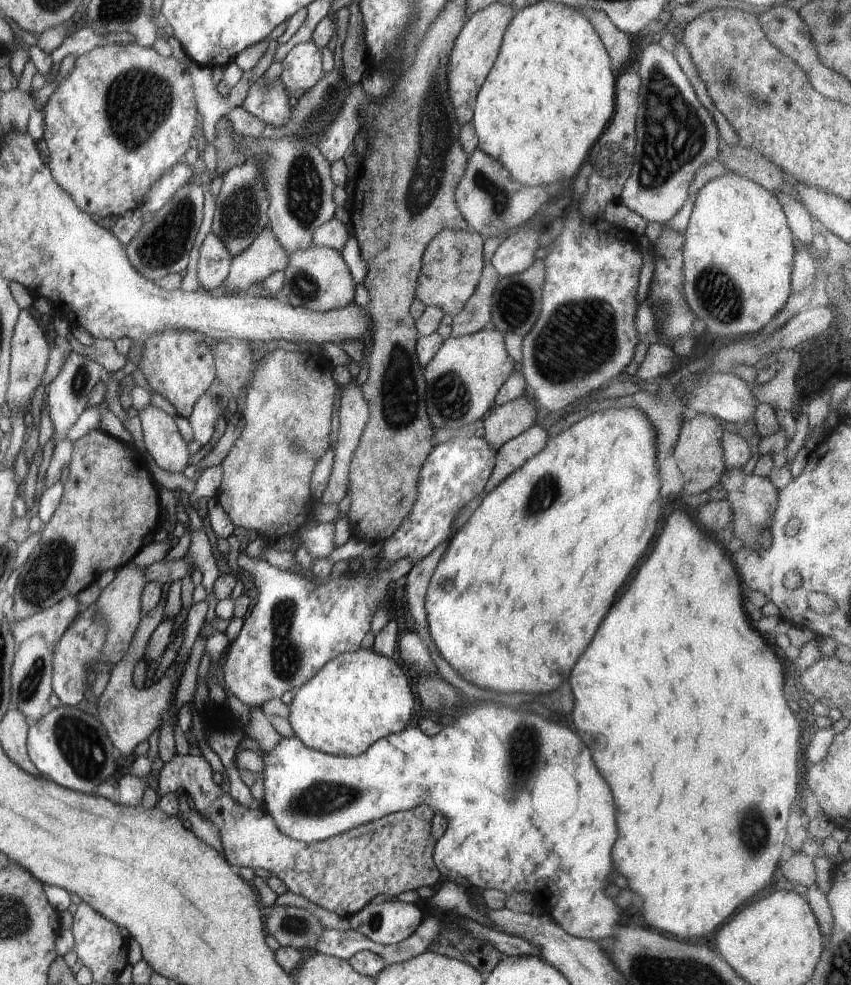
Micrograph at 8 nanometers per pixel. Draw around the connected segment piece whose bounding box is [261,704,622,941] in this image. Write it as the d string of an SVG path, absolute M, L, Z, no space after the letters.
M470 704L470 708L462 706L460 718L454 724L452 722L444 724L444 728L434 736L424 734L419 728L413 729L407 726L402 732L392 733L377 740L370 745L370 748L366 749L364 754L357 757L331 755L311 749L296 735L289 738L282 737L270 752L262 755L264 768L261 777L265 788L263 809L273 816L280 832L294 840L303 843L315 843L342 834L355 826L378 820L399 810L407 811L420 805L432 806L434 812L443 812L448 820L446 832L437 840L433 850L433 859L441 872L442 880L463 886L469 892L481 893L486 889L498 889L506 894L526 891L538 900L544 897L544 902L550 902L550 908L554 906L553 919L569 935L581 939L597 941L602 940L602 938L610 938L614 936L616 926L622 924L622 922L618 922L620 916L622 916L622 910L616 908L616 900L602 894L604 888L610 882L610 874L612 874L612 856L610 856L610 852L612 852L612 846L618 838L618 828L616 828L616 820L614 820L612 792L610 792L606 780L600 776L596 764L592 762L586 744L582 744L582 740L565 726L552 724L548 720L544 722L544 718L540 718L536 714L528 716L524 712L518 712L518 710L512 710L512 708L506 708L506 706L498 706L498 710L496 710L494 704L480 704L480 706Z

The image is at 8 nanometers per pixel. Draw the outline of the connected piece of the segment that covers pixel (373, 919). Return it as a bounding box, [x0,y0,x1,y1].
[348,898,424,945]

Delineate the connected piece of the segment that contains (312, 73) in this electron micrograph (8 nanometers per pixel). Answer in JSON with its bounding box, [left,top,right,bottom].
[281,41,326,92]

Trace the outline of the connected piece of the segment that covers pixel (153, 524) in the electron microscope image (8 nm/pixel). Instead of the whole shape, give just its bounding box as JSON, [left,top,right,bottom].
[11,428,163,621]

